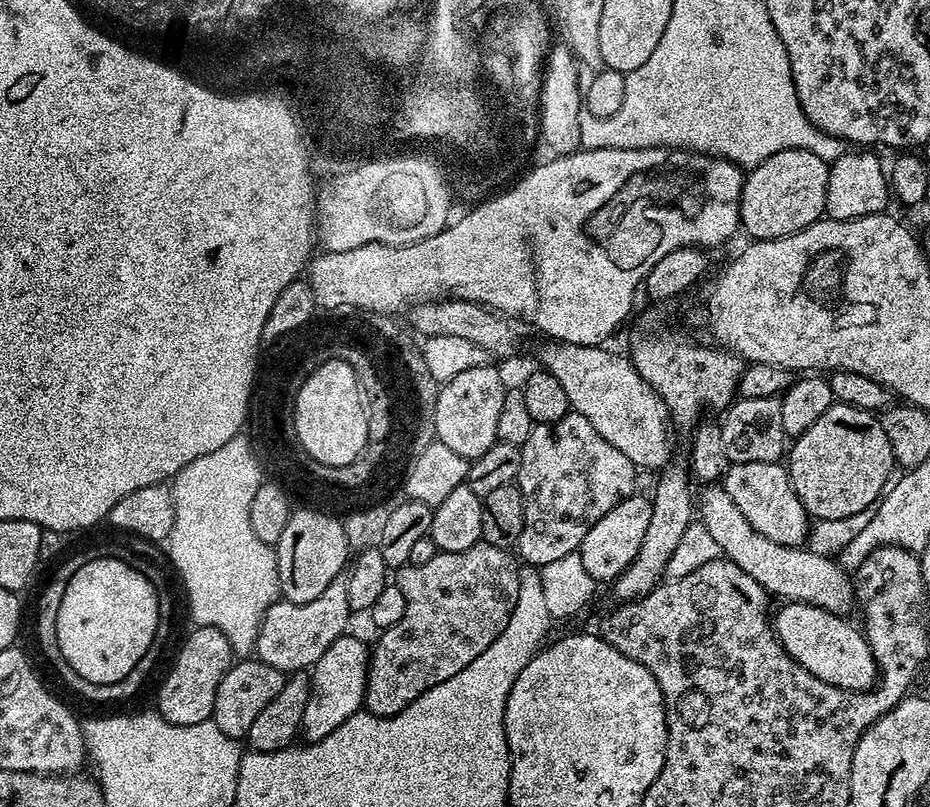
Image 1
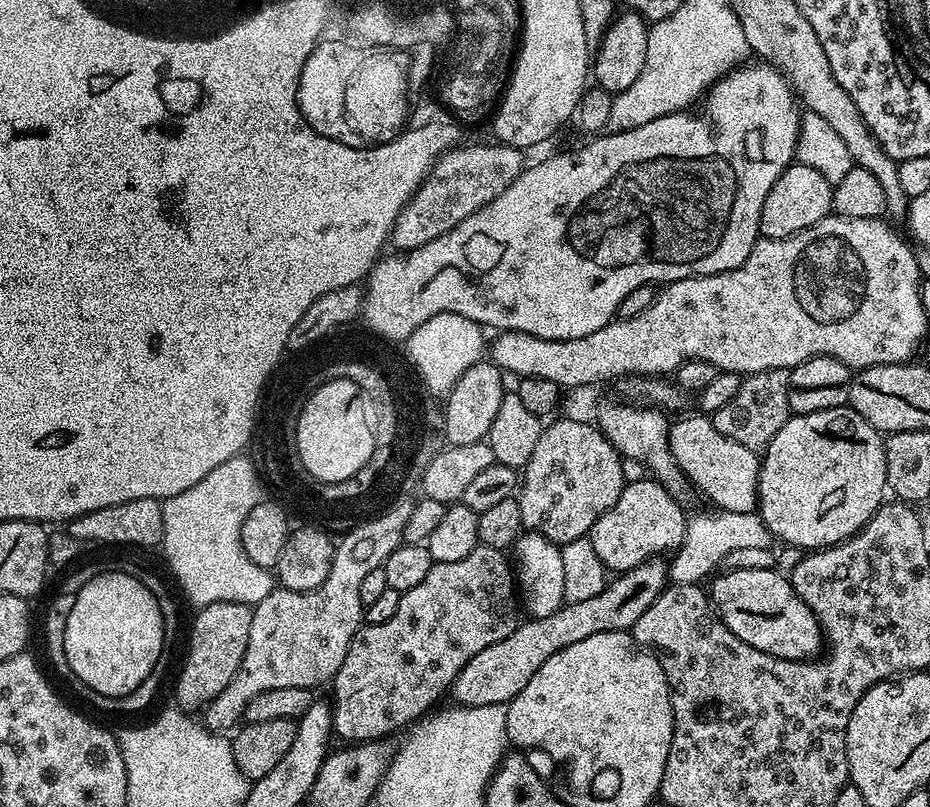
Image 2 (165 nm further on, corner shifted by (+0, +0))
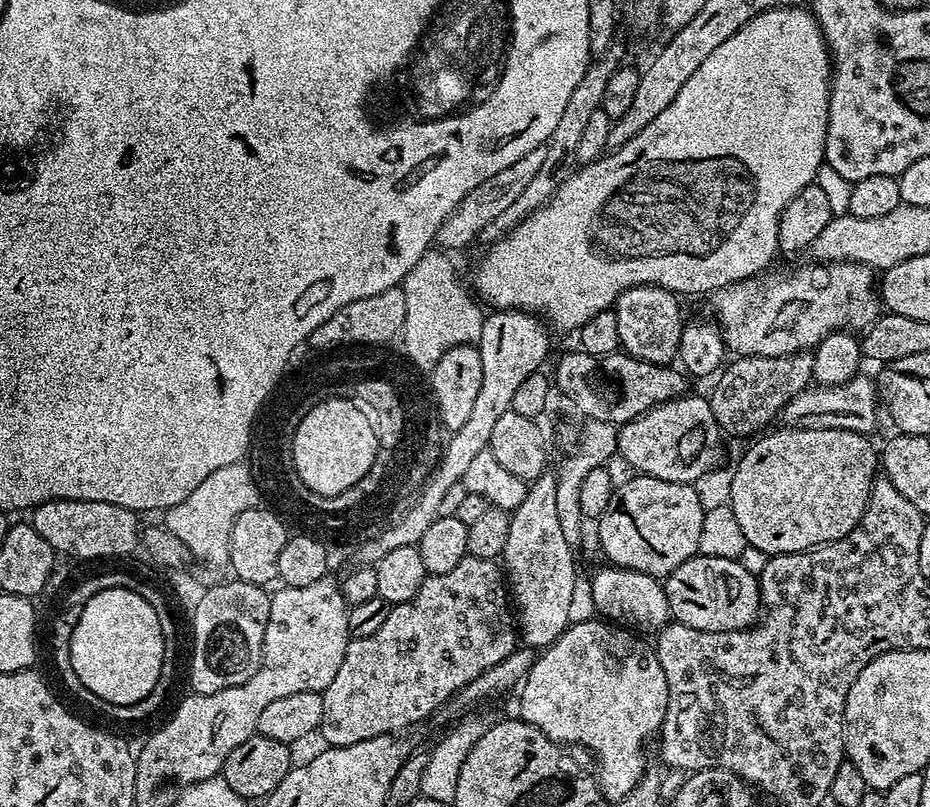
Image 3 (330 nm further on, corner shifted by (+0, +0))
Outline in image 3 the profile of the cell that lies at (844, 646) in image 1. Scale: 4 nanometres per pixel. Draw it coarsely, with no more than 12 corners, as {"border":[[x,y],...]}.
{"border":[[697,554],[663,586],[671,619],[741,632],[762,616],[758,576]]}

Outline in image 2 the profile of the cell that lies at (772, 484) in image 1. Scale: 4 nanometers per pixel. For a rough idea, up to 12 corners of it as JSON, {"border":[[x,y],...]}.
{"border":[[707,415],[669,427],[674,462],[722,511],[755,513],[761,457]]}

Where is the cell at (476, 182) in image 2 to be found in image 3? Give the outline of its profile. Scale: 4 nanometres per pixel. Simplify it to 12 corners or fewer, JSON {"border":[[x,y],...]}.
{"border":[[546,147],[479,184],[442,222],[444,250],[464,248],[521,196]]}

